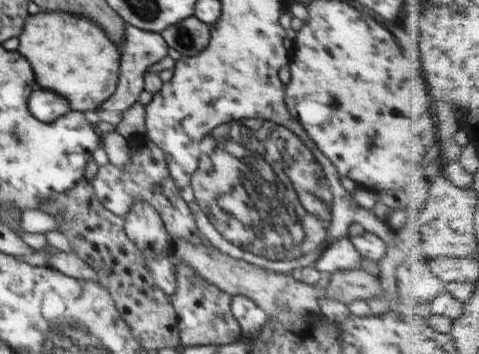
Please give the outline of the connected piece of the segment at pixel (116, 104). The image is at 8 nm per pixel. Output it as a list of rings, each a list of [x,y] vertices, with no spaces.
[[[126,23],[124,30],[124,43],[121,44],[120,73],[119,82],[115,92],[96,108],[101,122],[108,122],[116,125],[121,122],[124,112],[135,104],[139,98],[139,94],[144,90],[144,78],[146,70],[162,58],[167,56],[168,44],[160,33],[144,31],[139,28],[133,28]]]

